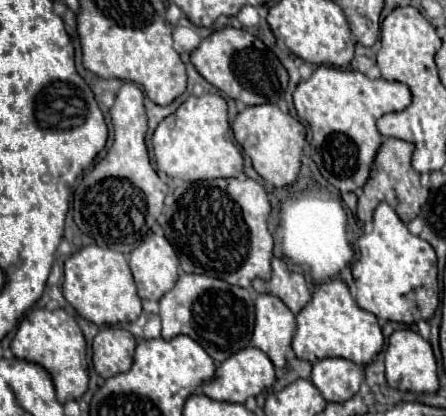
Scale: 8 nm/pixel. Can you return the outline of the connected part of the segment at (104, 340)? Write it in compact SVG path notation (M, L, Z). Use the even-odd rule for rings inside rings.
M104 327L92 341L92 363L100 377L110 379L132 365L136 339L122 327Z

